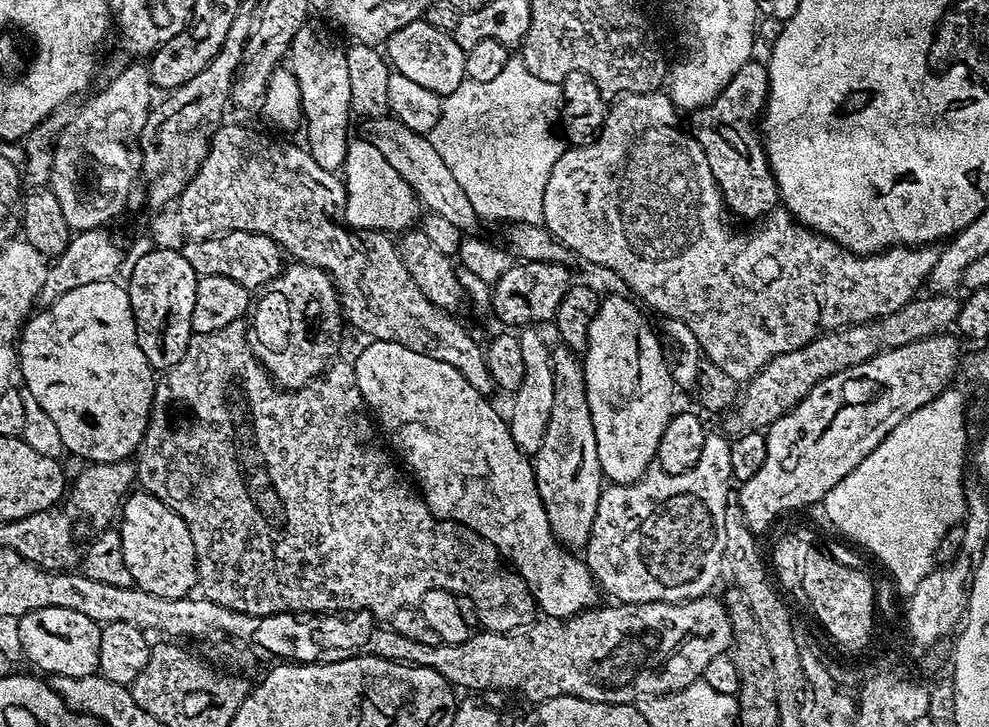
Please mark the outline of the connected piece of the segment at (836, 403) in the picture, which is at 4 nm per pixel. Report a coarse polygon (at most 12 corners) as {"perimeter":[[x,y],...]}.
{"perimeter":[[955,335],[883,349],[796,404],[832,424],[832,485],[946,391]]}

